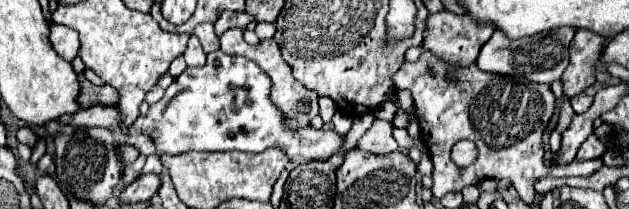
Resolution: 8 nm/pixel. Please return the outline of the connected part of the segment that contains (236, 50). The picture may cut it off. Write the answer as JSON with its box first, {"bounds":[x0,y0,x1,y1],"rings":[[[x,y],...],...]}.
{"bounds":[221,29,319,129],"rings":[[[229,29],[221,35],[221,49],[229,55],[241,55],[241,57],[247,57],[251,61],[255,61],[269,77],[271,77],[271,101],[279,107],[279,111],[283,113],[283,119],[285,119],[285,125],[289,129],[303,129],[303,127],[309,127],[309,121],[319,115],[319,105],[317,105],[317,93],[315,91],[309,91],[305,87],[301,87],[301,83],[297,83],[297,79],[293,79],[291,71],[289,71],[289,65],[285,63],[285,59],[281,57],[281,51],[279,51],[279,45],[271,39],[265,39],[261,41],[259,45],[249,45],[243,41],[243,29]]]}

